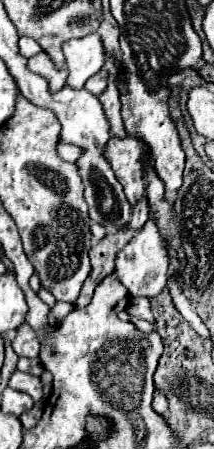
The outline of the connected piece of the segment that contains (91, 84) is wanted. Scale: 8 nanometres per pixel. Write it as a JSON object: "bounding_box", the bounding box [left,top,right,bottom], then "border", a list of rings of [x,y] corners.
{"bounding_box":[85,69,107,95],"border":[[[101,69],[101,73],[95,73],[87,83],[85,83],[85,89],[93,95],[101,95],[107,87],[107,71]]]}

